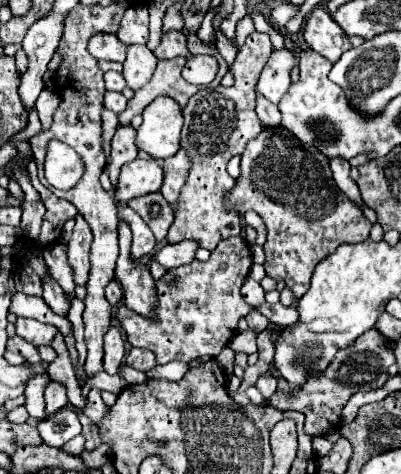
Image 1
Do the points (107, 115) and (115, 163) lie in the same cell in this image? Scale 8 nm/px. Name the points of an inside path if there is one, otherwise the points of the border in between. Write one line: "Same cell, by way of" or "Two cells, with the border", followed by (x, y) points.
Two cells, with the border (107, 157), (109, 156), (109, 149), (111, 148), (110, 144), (112, 138), (114, 137), (114, 134), (116, 133), (116, 128), (119, 125)

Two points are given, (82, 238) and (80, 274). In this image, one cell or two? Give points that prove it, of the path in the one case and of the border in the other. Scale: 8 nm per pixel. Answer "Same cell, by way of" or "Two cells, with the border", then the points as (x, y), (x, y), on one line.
Same cell, by way of (78, 254)

